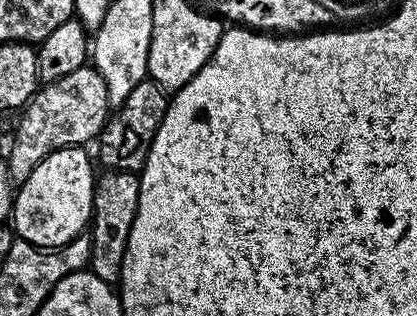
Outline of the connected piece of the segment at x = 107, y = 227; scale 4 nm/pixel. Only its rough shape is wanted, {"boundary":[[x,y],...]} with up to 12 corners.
{"boundary":[[137,174],[93,183],[88,269],[117,284],[139,208]]}

